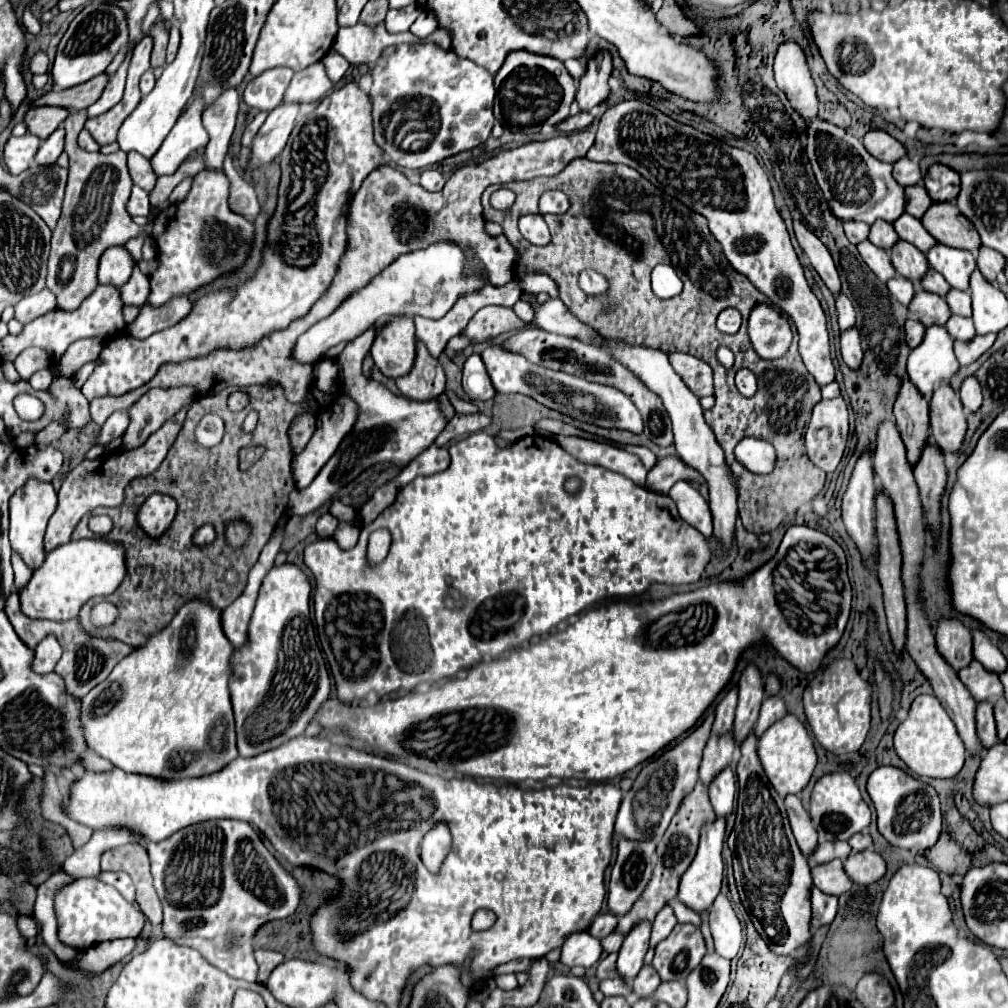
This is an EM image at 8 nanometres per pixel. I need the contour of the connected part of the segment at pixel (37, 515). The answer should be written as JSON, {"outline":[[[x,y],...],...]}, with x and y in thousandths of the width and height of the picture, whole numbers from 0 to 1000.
{"outline":[[[29,476],[23,484],[19,484],[11,498],[9,498],[9,508],[11,508],[11,526],[9,526],[9,536],[13,548],[21,552],[21,556],[31,563],[37,565],[45,558],[45,542],[43,542],[43,532],[45,532],[45,522],[49,512],[53,510],[57,502],[57,488],[49,478],[37,478]]]}

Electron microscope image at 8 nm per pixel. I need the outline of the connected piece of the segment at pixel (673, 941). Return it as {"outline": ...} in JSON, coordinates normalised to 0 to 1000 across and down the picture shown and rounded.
{"outline":[[[672,917],[668,927],[652,937],[648,960],[658,974],[680,974],[684,964],[699,948],[699,935],[695,923],[686,917]]]}

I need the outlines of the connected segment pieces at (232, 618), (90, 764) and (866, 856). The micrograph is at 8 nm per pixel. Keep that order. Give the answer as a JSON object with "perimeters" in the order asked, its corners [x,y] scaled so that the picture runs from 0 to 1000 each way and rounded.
{"perimeters":[[[[261,544],[255,560],[247,567],[245,583],[235,593],[235,597],[231,597],[229,601],[225,601],[221,605],[221,609],[219,609],[223,631],[227,633],[227,637],[233,643],[243,641],[243,637],[245,637],[247,615],[249,615],[249,609],[251,609],[251,603],[253,603],[253,595],[255,595],[255,589],[257,589],[257,581],[259,581],[261,571],[271,563],[271,558],[273,558],[273,552],[263,552],[263,544]]],[[[92,746],[84,748],[80,758],[82,758],[84,764],[92,764],[92,766],[108,766],[108,764],[114,762],[108,754],[104,754],[104,752],[100,752],[98,748],[92,748]]],[[[858,843],[858,845],[846,845],[838,853],[838,863],[848,877],[868,877],[878,869],[880,857],[876,849],[870,847],[868,843]]]]}

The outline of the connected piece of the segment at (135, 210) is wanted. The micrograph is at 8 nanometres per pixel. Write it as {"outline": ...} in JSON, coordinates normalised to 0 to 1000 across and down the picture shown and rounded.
{"outline":[[[132,185],[130,196],[126,200],[126,210],[128,214],[148,214],[148,192],[142,187]]]}

